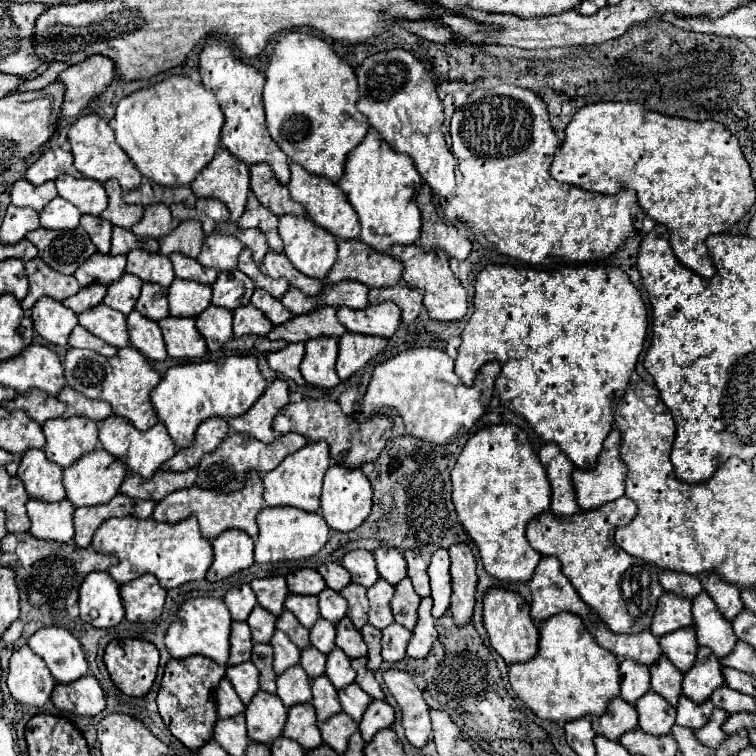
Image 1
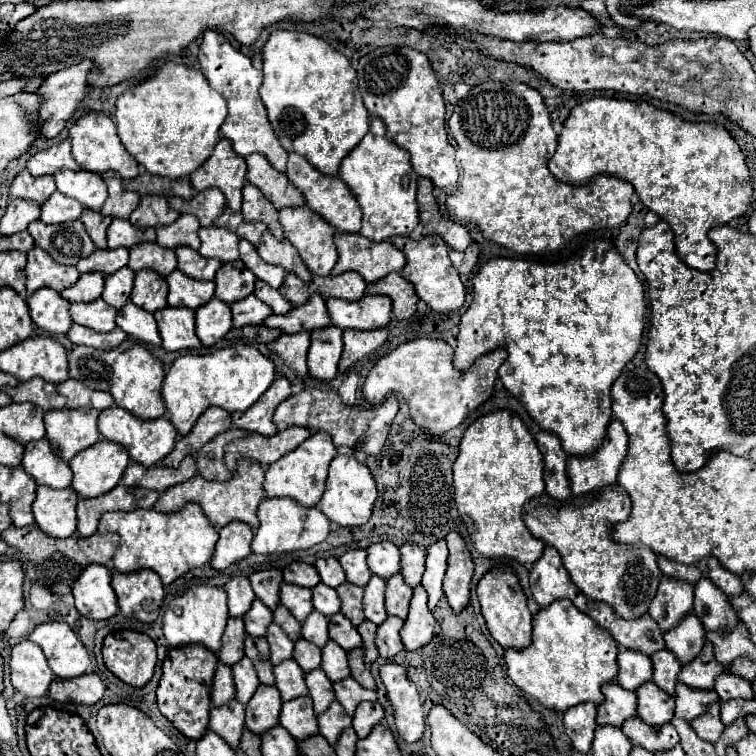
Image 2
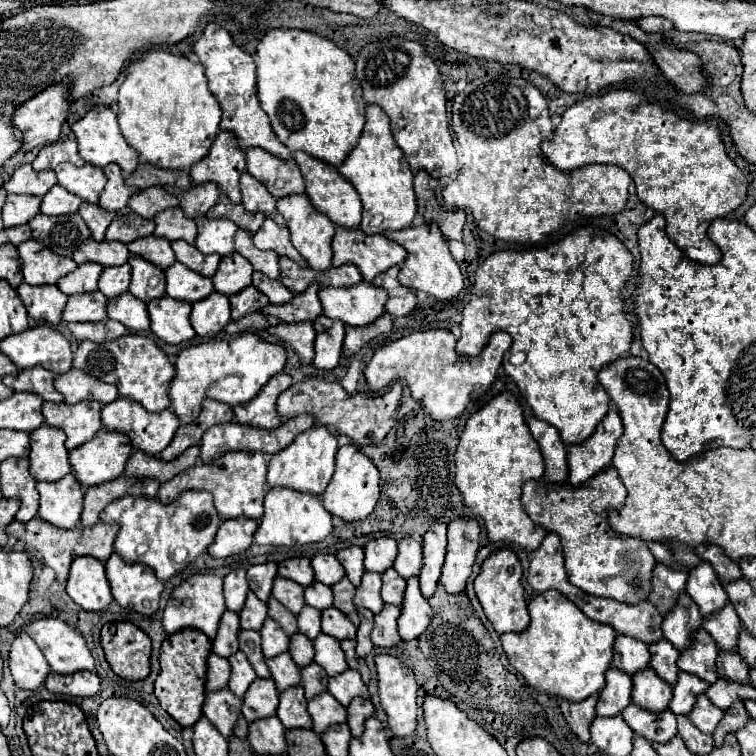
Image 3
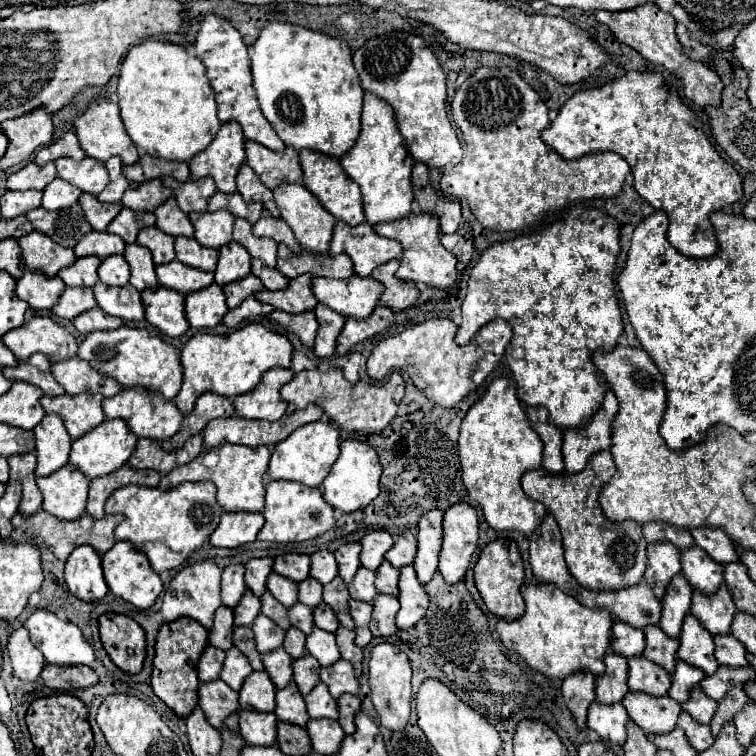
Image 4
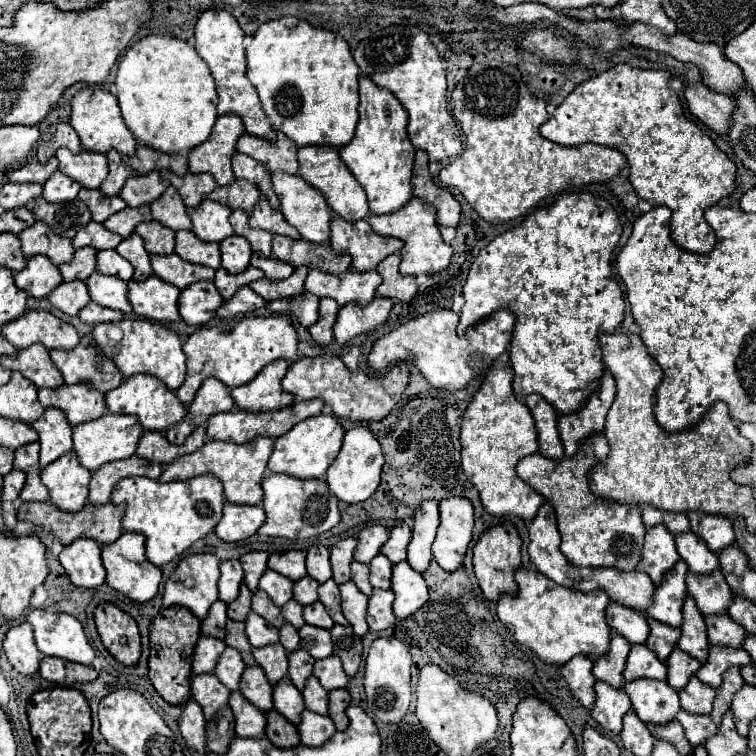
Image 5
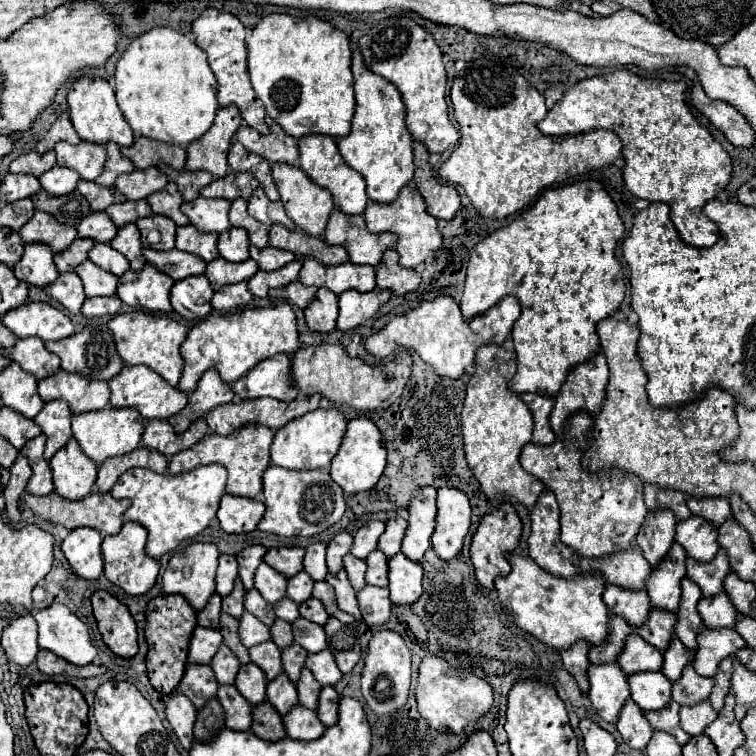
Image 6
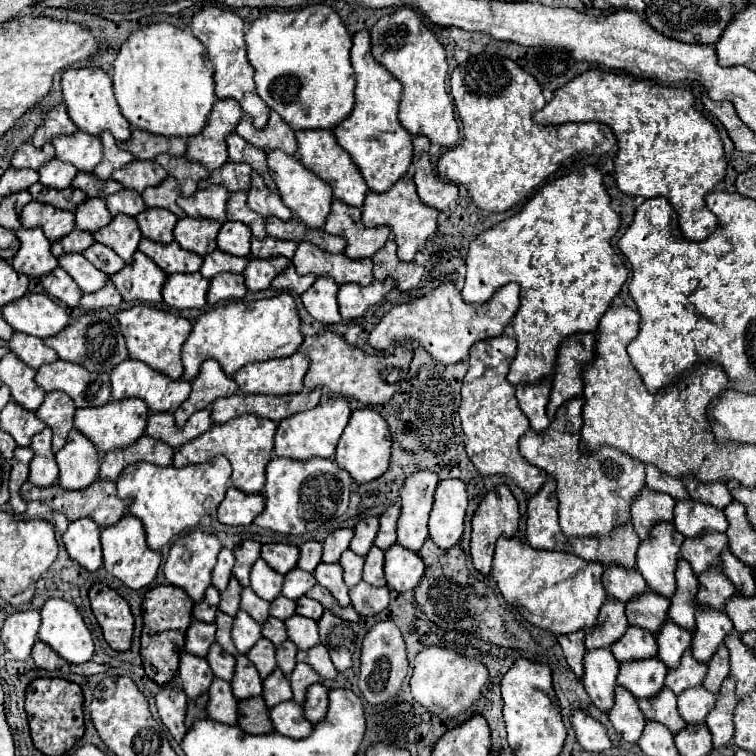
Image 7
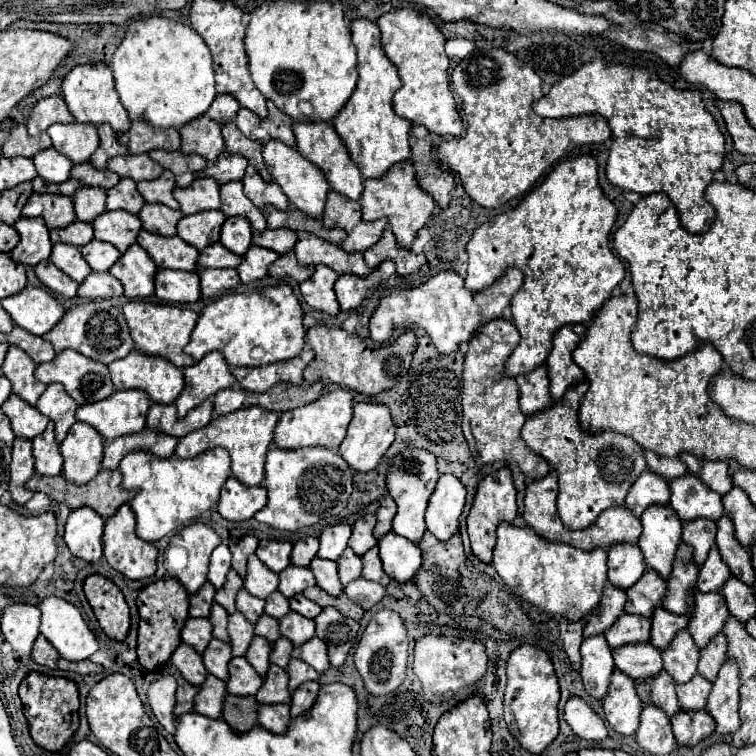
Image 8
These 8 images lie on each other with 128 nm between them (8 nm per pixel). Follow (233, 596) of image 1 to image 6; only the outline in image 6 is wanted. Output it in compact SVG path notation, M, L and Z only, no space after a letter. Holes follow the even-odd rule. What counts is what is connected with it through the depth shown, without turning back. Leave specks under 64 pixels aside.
M222 554L220 556L220 564L218 564L218 572L216 572L216 592L220 596L230 594L236 576L238 576L236 558L230 556L230 554Z

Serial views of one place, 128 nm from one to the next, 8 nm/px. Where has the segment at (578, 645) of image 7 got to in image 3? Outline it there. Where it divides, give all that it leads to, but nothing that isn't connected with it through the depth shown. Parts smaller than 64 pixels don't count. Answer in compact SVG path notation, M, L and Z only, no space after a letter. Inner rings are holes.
M598 694L596 696L588 696L588 700L580 700L580 702L570 702L570 700L562 700L560 708L562 708L562 714L570 726L570 730L582 740L582 742L590 742L590 724L596 716L596 700L598 700Z

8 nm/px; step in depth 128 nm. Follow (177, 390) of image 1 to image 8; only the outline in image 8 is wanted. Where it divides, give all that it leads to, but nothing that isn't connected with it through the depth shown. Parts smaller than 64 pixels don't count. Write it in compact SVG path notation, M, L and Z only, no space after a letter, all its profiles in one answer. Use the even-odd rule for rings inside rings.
M286 282L266 286L262 290L228 292L204 306L184 352L198 362L210 350L220 350L232 368L266 366L272 362L290 360L298 356L306 344L302 316L304 312L300 312L300 302Z

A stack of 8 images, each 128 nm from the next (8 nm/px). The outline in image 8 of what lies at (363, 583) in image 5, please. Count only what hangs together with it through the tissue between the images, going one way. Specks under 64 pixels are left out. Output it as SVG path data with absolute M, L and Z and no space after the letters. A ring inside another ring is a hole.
M346 548L336 562L338 562L338 576L340 576L340 582L342 582L344 586L346 586L350 580L360 578L362 560L352 552L352 548Z

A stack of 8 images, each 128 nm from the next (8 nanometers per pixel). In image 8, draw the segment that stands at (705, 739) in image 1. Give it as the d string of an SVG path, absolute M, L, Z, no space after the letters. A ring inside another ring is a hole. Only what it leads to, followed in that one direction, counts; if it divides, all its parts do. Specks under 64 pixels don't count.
M680 630L668 648L662 650L664 670L674 678L676 684L688 682L696 674L700 648L692 640L688 630Z

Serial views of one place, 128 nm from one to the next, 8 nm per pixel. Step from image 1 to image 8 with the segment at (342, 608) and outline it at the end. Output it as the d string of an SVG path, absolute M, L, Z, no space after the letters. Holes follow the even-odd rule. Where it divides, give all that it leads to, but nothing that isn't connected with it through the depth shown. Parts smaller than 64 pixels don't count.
M288 566L280 572L280 586L278 590L286 596L286 598L292 598L294 594L300 594L304 592L306 588L314 586L316 580L314 580L314 574L310 572L310 568L302 568L302 566Z

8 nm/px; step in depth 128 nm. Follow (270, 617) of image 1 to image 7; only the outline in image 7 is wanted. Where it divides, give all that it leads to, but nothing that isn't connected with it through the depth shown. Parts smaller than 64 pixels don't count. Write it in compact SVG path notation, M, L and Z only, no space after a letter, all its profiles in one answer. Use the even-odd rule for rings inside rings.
M232 576L230 578L230 584L224 592L220 592L220 604L218 608L222 612L226 612L228 616L236 616L238 608L240 608L240 592L242 592L242 586L238 584L238 580Z

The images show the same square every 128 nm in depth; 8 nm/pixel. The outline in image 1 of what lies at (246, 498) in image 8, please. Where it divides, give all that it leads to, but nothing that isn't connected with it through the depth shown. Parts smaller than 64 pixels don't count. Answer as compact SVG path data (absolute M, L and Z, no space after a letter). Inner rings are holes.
M226 530L214 542L214 562L208 570L208 580L222 580L238 570L252 566L252 538L242 530Z

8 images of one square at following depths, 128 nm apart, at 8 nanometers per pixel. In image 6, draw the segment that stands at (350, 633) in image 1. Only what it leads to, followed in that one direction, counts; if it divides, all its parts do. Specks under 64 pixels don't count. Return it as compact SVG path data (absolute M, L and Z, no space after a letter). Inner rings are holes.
M308 598L308 600L304 600L304 602L300 604L300 616L306 618L306 620L316 622L316 624L320 624L320 626L324 626L326 620L328 620L328 614L326 614L322 602L316 600L316 598Z

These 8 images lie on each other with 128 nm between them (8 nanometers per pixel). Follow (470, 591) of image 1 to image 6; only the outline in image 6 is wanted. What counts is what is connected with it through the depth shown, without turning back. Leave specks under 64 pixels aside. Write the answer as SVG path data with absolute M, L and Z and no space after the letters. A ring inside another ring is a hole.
M438 488L438 514L432 534L432 548L442 560L460 554L464 536L470 530L470 502L458 488Z

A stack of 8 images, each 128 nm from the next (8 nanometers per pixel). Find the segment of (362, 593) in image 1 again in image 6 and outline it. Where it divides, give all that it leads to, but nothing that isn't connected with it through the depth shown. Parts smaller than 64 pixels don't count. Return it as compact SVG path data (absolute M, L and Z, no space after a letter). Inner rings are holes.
M316 582L316 584L314 584L314 590L312 590L312 596L318 598L318 600L324 604L324 608L326 608L326 612L328 612L330 616L338 618L338 620L344 622L344 624L352 624L352 622L354 622L354 616L350 616L348 612L342 612L342 610L336 606L336 596L334 596L334 590L330 588L330 584L326 584L326 582Z

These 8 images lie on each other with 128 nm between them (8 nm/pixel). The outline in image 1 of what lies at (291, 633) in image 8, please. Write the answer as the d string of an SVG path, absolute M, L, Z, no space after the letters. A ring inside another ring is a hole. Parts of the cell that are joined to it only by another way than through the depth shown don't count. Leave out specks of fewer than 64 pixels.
M334 648L326 656L326 676L330 678L330 682L334 684L336 690L340 690L340 688L344 688L344 686L354 682L356 672L350 666L350 658L340 648Z

